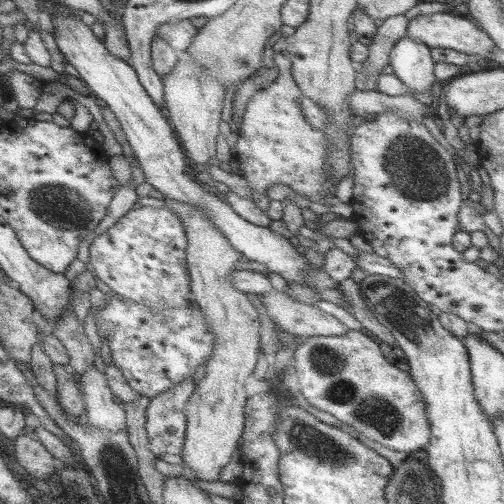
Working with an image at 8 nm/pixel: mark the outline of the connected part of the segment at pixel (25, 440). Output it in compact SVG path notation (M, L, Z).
M22 433L14 439L14 450L18 464L28 472L30 477L44 479L56 471L58 460L36 438Z

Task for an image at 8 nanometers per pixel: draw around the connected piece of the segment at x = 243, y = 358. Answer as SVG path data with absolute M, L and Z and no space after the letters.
M166 201L181 223L186 226L185 263L190 277L192 298L198 303L209 331L213 334L213 353L206 361L204 377L198 380L185 406L187 420L182 460L192 468L198 480L219 480L221 470L236 452L245 427L244 382L252 374L260 348L258 311L246 293L230 283L230 272L236 270L239 252L230 246L224 235L200 211L190 205Z

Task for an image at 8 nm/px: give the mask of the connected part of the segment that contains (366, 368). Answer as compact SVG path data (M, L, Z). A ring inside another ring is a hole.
M348 329L342 336L313 336L302 340L294 351L292 365L298 377L300 394L316 409L337 418L374 442L404 452L422 453L430 436L426 403L412 377L392 365L380 350L380 343L364 330Z

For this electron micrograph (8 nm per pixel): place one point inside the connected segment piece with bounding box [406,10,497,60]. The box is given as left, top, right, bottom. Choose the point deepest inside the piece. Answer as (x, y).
(450, 30)

